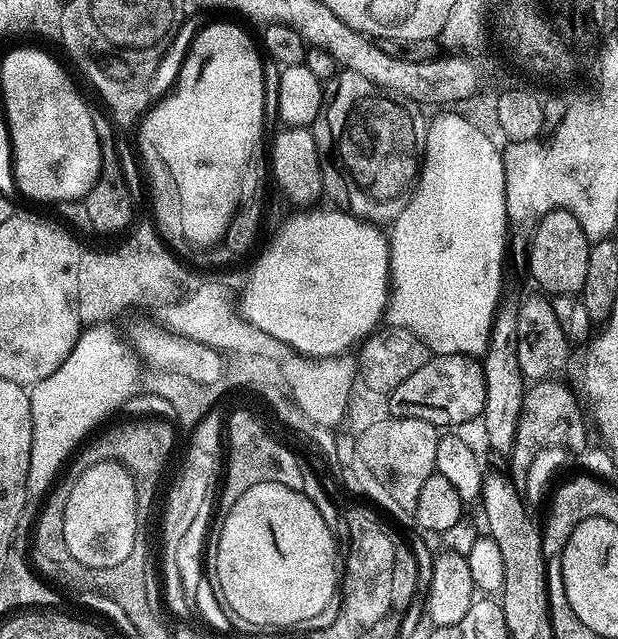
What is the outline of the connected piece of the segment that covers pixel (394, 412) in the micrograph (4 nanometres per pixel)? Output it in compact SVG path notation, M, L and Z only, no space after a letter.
M458 354L433 355L386 397L389 417L418 418L430 422L438 430L456 430L459 424L475 421L484 411L485 402L486 386L481 363L473 357Z

